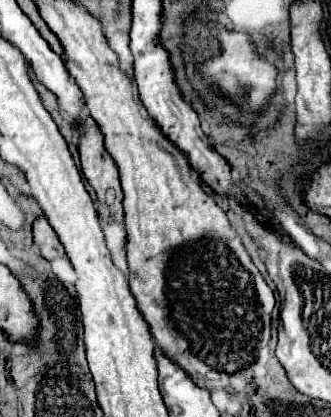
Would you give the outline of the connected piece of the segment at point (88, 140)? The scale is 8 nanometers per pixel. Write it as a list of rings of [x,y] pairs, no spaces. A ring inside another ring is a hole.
[[[85,118],[81,126],[83,128],[79,128],[79,144],[77,144],[79,156],[81,156],[81,170],[83,170],[83,176],[89,180],[89,184],[95,188],[95,192],[99,196],[97,212],[107,222],[123,222],[123,208],[121,208],[123,192],[121,192],[121,184],[119,184],[117,164],[103,146],[103,134],[101,134],[97,122],[93,118]]]

